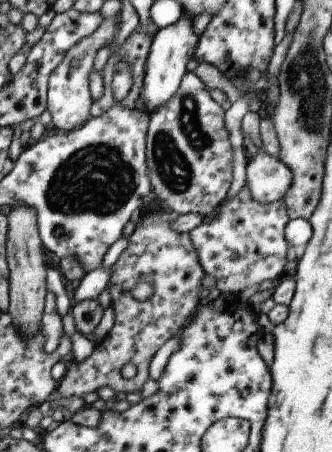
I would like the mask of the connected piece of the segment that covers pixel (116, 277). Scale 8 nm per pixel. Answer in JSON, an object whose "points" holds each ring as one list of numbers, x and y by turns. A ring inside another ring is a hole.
{"points":[[155,195,149,201,150,208,138,211,136,226,128,238,128,245,112,267,108,283,111,297,110,305,115,313,113,328,95,344,94,350,84,361,72,360,64,376,57,381,56,393,61,397,83,397,101,387,111,387,115,392,131,393,141,391,149,376,149,363,153,355,171,337,189,325,199,309,201,281,206,274,195,251,189,233,179,233,172,228,175,219,165,202,159,202],[139,282,149,282,152,294,146,300,135,299,132,292],[133,363,137,375,133,379,121,376,121,367]]}

